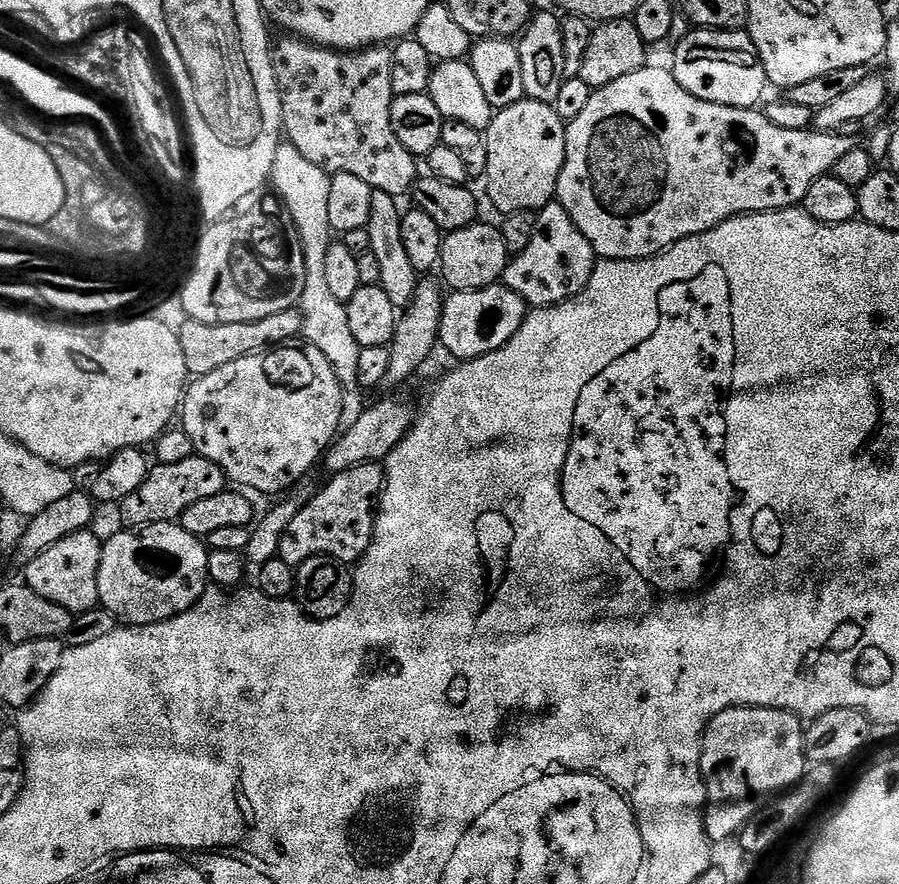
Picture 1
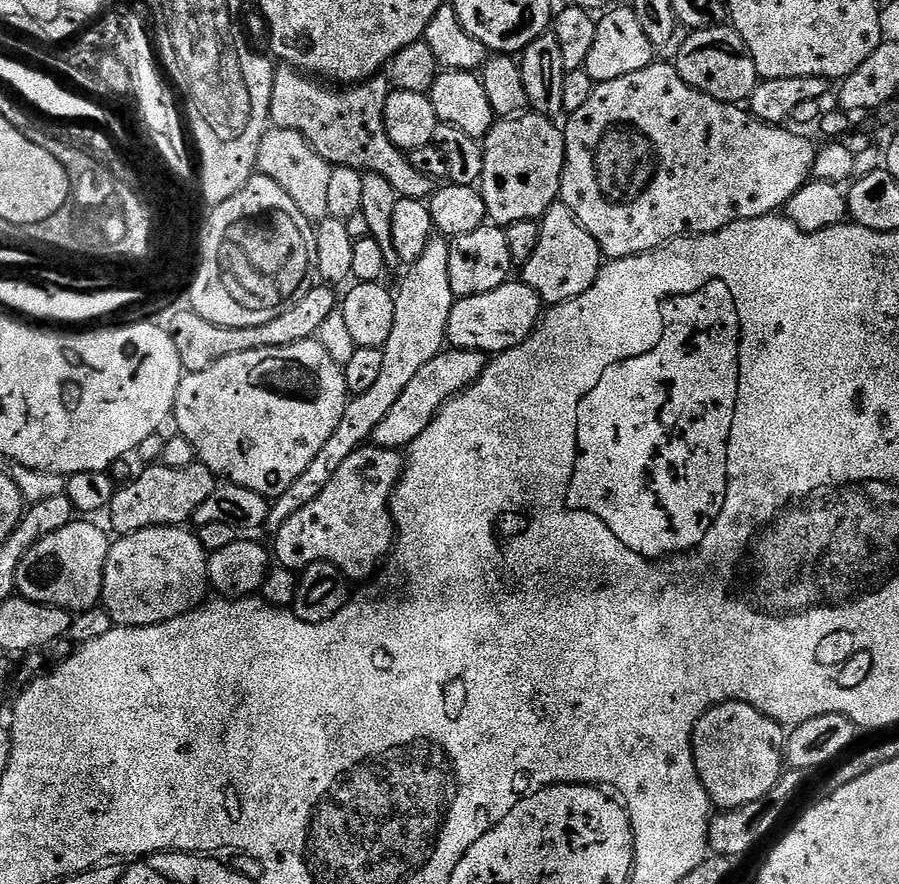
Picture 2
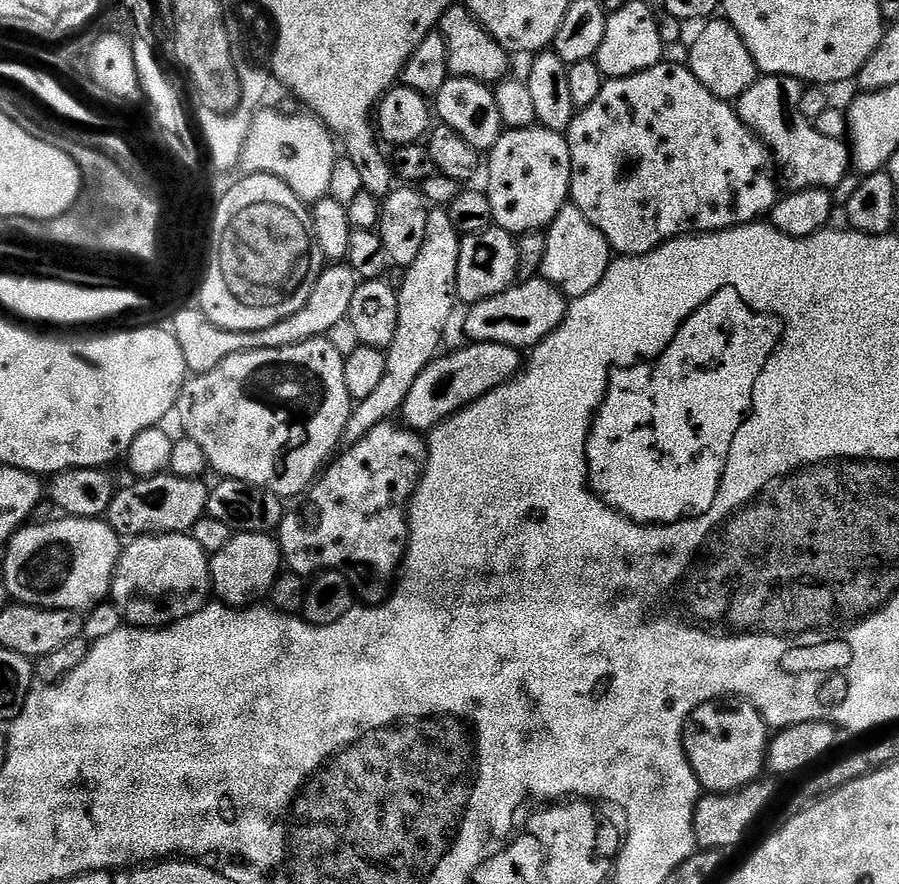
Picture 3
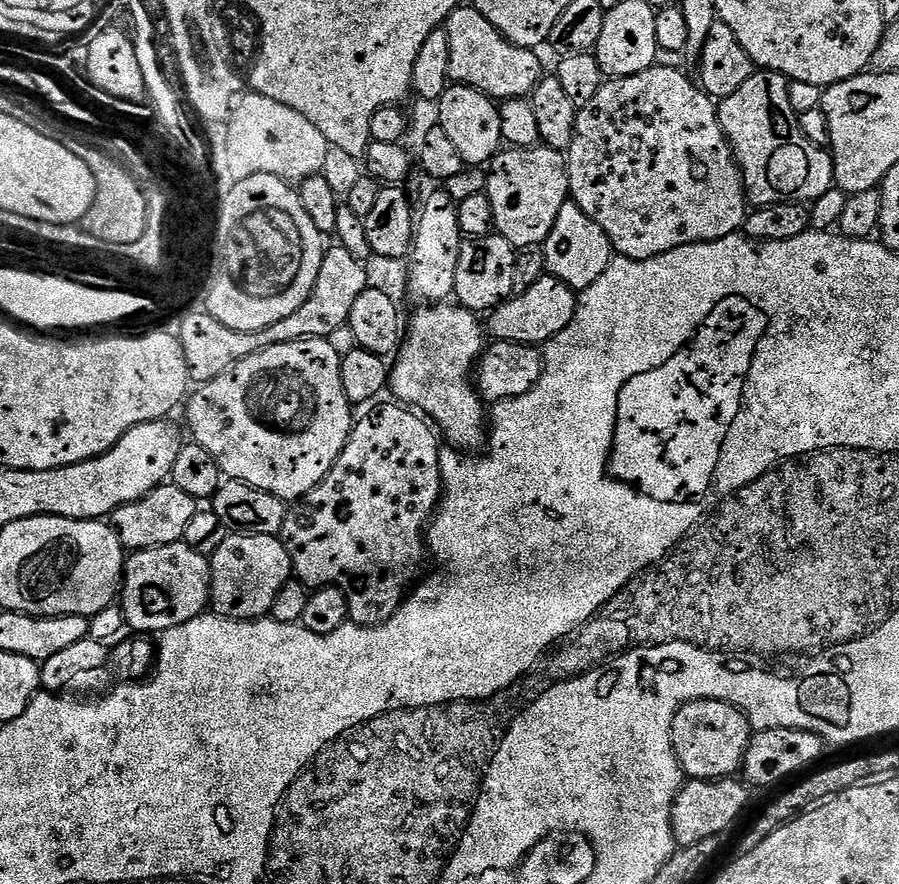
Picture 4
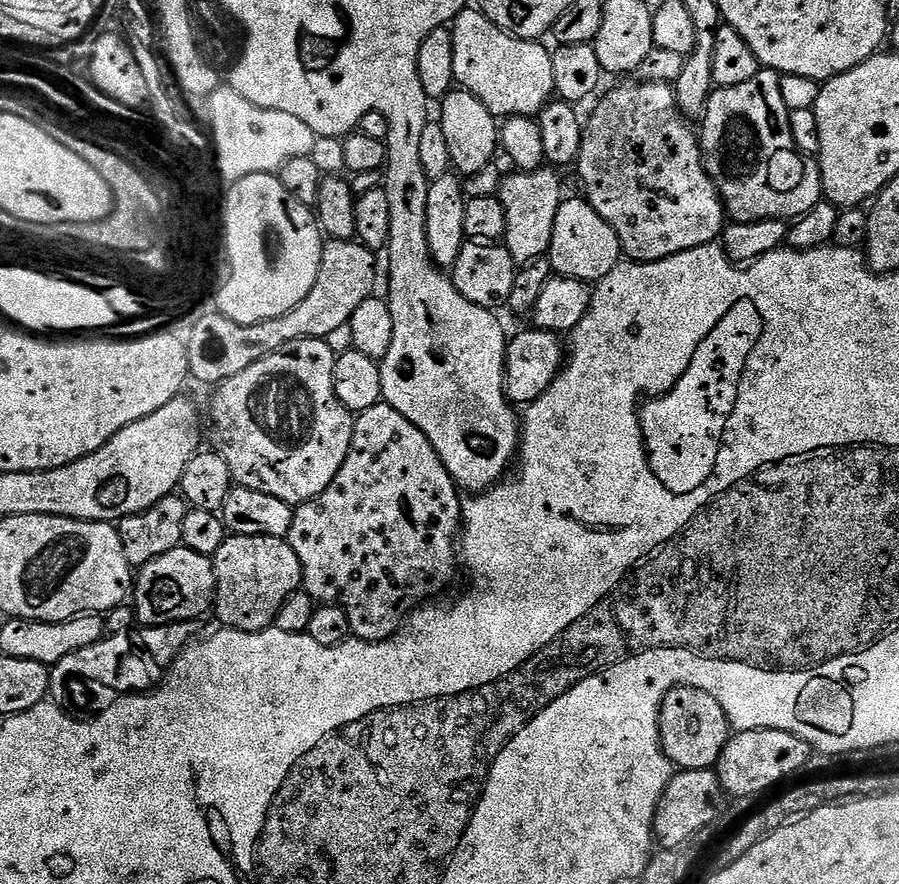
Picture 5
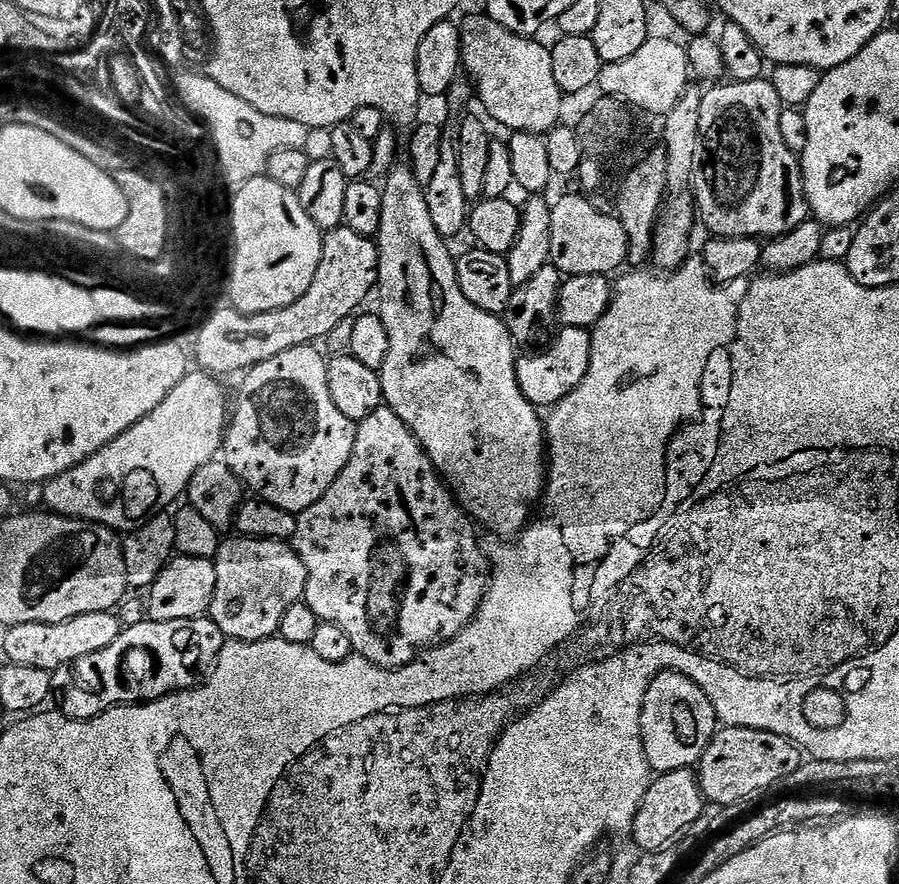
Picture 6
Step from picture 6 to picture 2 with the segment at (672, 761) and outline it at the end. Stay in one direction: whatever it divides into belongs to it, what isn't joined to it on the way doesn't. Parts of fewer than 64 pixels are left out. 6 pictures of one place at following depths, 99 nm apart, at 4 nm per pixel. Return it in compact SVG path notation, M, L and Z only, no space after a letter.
M729 700L727 704L716 704L694 726L692 735L692 753L696 763L696 773L700 776L700 785L708 792L709 801L717 809L741 808L750 802L758 802L774 786L786 768L784 745L785 729L754 706L743 704L740 700Z

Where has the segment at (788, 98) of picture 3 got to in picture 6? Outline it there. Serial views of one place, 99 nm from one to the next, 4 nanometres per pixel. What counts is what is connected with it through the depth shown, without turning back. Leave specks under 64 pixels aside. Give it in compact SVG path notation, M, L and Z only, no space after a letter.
M768 78L754 82L720 82L705 91L700 119L704 163L694 181L694 199L699 223L703 227L705 224L713 237L769 242L794 231L809 219L810 209L804 193L800 156L792 152L790 146L786 146L786 138L782 138L784 109L778 98L778 90L774 90Z

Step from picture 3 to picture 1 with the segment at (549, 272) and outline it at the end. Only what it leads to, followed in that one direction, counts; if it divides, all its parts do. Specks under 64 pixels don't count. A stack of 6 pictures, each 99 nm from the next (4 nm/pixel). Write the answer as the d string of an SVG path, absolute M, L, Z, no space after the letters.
M553 202L536 212L534 238L530 238L530 246L524 252L517 252L509 259L502 283L532 308L548 308L578 295L590 282L597 263L596 251L582 230L574 226L570 214L559 202Z

